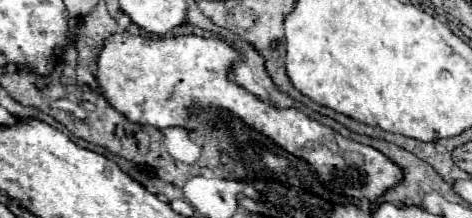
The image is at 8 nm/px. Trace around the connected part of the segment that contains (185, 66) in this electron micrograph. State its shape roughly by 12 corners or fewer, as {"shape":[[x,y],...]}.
{"shape":[[111,34],[103,98],[131,122],[183,126],[193,106],[243,118],[325,188],[377,200],[403,180],[379,150],[227,78],[219,38]]}

